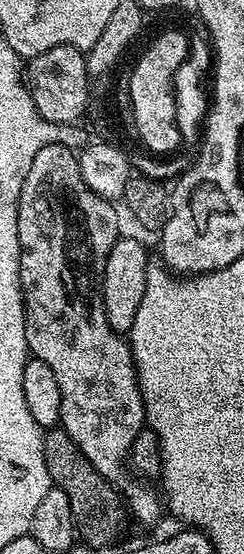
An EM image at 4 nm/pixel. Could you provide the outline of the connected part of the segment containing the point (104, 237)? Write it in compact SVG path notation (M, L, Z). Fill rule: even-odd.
M48 144L35 154L31 170L19 194L19 242L21 297L25 300L25 337L30 357L47 362L59 382L60 427L83 450L87 462L110 484L120 485L125 476L125 459L130 459L137 435L146 427L145 403L137 385L137 371L128 339L105 323L101 302L101 275L111 246L122 235L121 220L112 203L95 194L83 182L77 156L62 144ZM41 220L49 228L41 228Z

